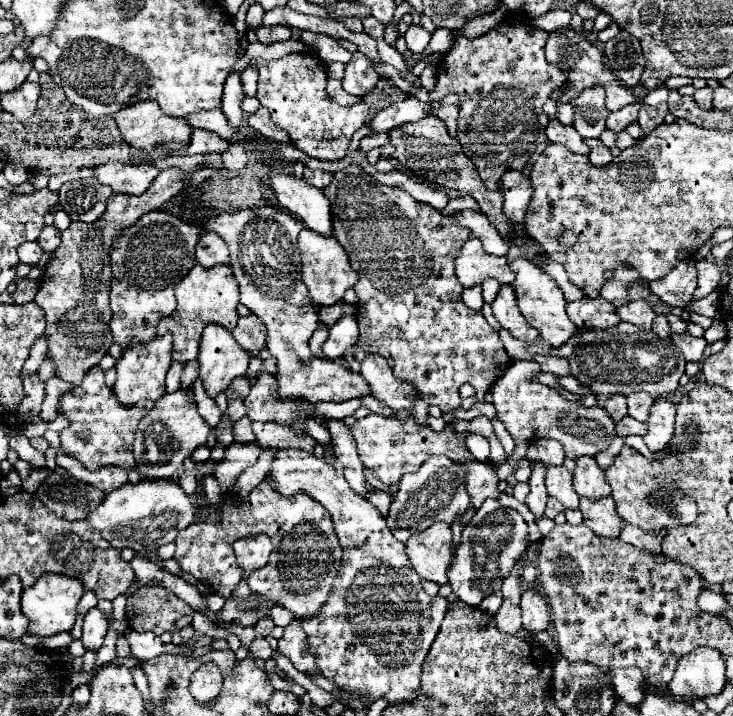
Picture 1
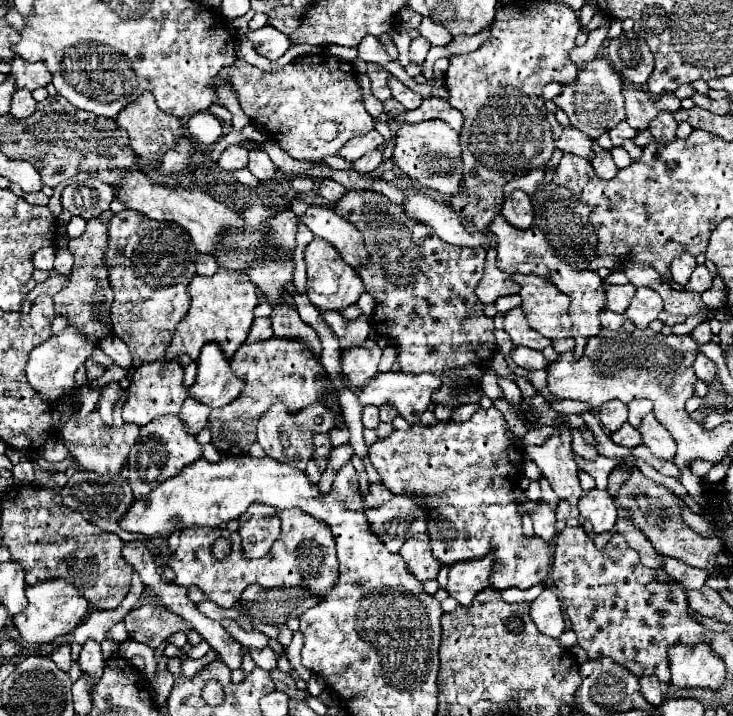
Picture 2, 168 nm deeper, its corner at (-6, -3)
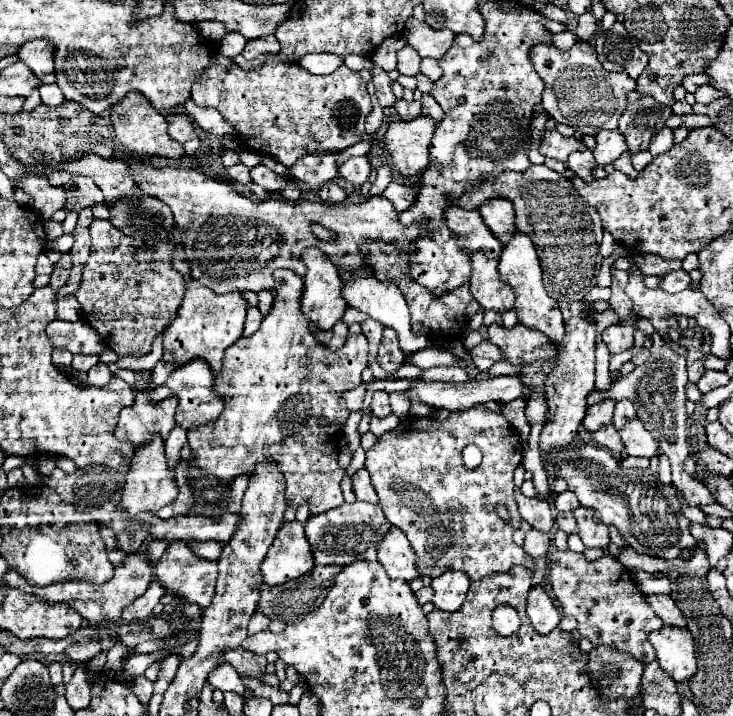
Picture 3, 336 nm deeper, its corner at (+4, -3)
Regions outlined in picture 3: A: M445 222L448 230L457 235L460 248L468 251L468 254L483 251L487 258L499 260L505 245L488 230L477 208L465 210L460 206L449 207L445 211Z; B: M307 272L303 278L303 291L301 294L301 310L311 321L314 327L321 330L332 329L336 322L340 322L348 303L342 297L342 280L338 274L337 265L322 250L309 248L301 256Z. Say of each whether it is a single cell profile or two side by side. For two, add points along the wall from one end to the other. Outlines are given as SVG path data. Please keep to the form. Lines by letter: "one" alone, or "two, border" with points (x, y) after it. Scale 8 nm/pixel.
A: one
B: one

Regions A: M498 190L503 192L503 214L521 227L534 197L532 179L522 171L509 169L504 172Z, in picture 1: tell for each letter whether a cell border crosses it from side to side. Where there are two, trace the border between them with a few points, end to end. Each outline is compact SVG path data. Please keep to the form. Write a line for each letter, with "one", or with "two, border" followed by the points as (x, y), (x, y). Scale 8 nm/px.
A: one

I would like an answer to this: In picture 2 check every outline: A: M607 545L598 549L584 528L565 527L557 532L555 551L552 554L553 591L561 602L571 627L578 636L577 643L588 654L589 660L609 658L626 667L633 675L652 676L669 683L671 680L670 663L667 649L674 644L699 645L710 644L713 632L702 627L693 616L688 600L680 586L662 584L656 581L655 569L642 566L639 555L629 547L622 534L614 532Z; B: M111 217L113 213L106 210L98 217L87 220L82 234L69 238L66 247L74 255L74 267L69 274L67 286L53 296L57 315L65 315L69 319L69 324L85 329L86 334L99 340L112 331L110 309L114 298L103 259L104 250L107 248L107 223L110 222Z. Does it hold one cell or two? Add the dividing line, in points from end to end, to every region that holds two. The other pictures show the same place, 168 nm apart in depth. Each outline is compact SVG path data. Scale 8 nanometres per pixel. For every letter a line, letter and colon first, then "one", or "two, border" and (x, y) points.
A: one
B: one

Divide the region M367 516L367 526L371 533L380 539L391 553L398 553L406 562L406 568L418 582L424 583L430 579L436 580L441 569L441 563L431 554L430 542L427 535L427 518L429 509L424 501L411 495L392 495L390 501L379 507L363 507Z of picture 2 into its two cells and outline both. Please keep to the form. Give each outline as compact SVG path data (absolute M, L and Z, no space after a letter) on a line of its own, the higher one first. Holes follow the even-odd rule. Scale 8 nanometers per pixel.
M392 495L390 501L379 507L363 507L367 516L367 526L371 533L380 539L391 553L417 533L427 534L429 509L424 501L411 495Z
M417 533L410 536L397 553L403 562L406 562L407 571L418 579L418 582L436 580L441 563L431 554L427 534Z

